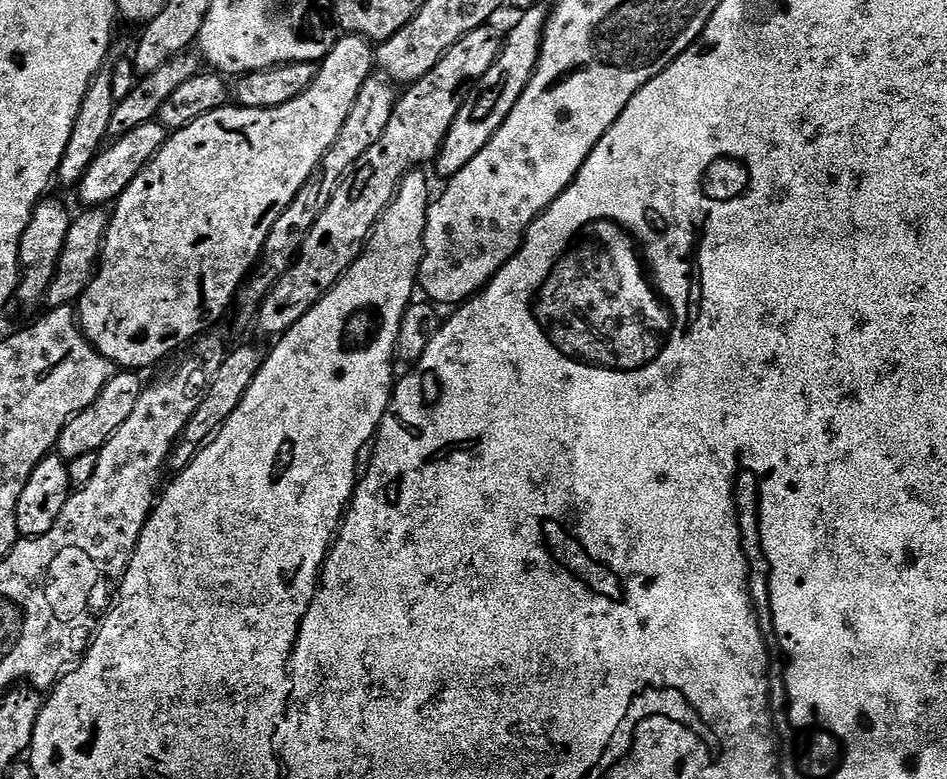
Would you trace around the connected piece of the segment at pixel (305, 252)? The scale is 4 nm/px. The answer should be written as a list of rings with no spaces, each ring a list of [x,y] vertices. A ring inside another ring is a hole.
[[[485,26],[478,30],[470,30],[470,34],[454,42],[454,46],[450,46],[450,50],[444,52],[444,56],[438,62],[438,66],[434,66],[434,70],[430,70],[417,84],[409,84],[403,89],[402,95],[394,106],[394,114],[390,114],[390,122],[386,125],[386,130],[382,130],[382,138],[378,138],[378,142],[374,142],[374,146],[370,146],[370,150],[366,150],[366,154],[362,154],[362,158],[358,158],[358,162],[354,162],[352,169],[344,175],[338,190],[334,190],[334,198],[330,198],[330,206],[322,210],[318,222],[314,222],[314,226],[300,243],[300,252],[296,255],[296,261],[288,267],[286,274],[282,274],[282,278],[268,291],[266,298],[261,302],[260,309],[256,311],[254,324],[255,327],[260,327],[262,335],[272,336],[271,338],[283,336],[344,277],[344,271],[363,252],[372,234],[372,227],[395,199],[396,191],[400,188],[400,182],[405,174],[413,171],[417,166],[428,166],[435,161],[469,88],[482,78],[482,74],[486,74],[486,70],[490,70],[490,66],[498,58],[500,47],[504,44],[505,33],[492,27]]]

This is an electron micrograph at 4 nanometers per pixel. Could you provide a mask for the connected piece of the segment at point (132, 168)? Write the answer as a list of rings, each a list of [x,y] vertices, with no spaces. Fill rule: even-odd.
[[[151,120],[138,126],[136,130],[130,130],[128,134],[115,137],[111,143],[101,148],[78,185],[81,205],[108,206],[119,200],[126,186],[134,182],[138,173],[156,157],[158,150],[162,150],[169,135],[169,129],[163,128],[156,120]]]

